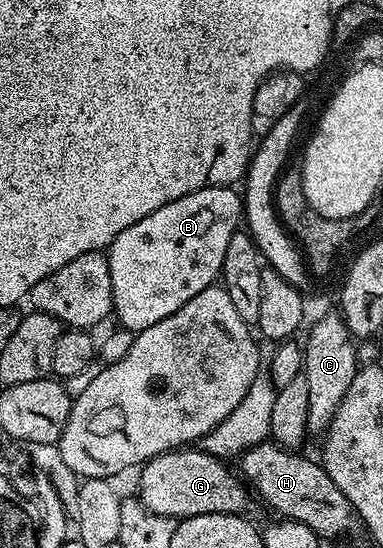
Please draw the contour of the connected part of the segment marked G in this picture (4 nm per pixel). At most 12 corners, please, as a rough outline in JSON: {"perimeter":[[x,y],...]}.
{"perimeter":[[199,447],[140,468],[139,500],[176,519],[242,514],[248,486]]}

